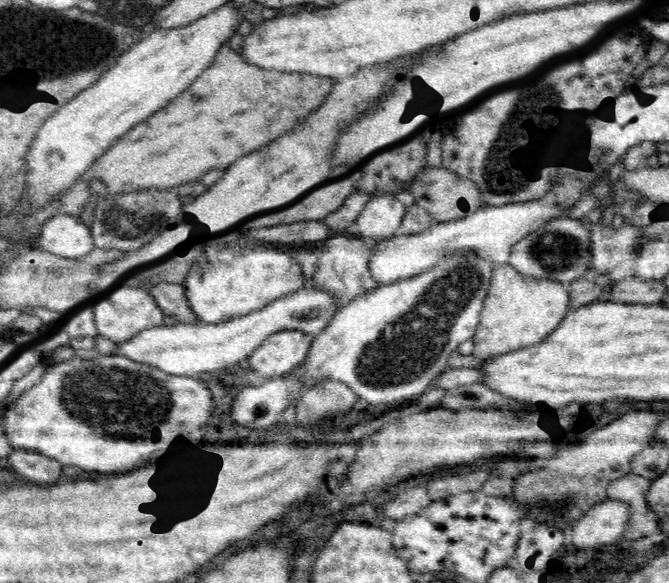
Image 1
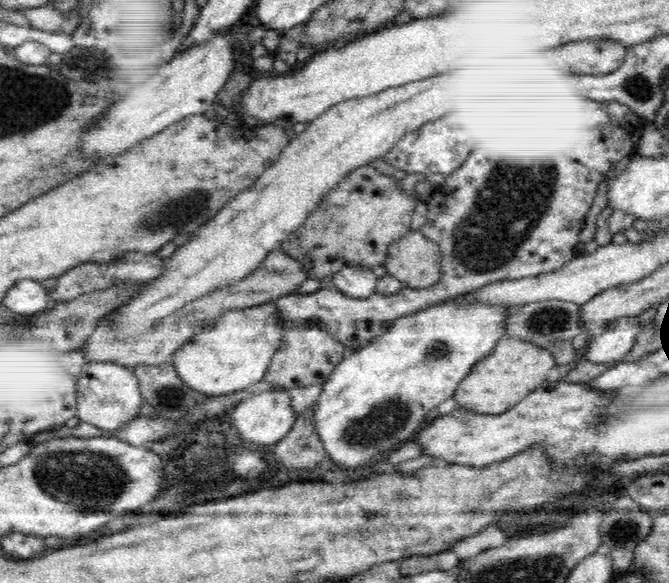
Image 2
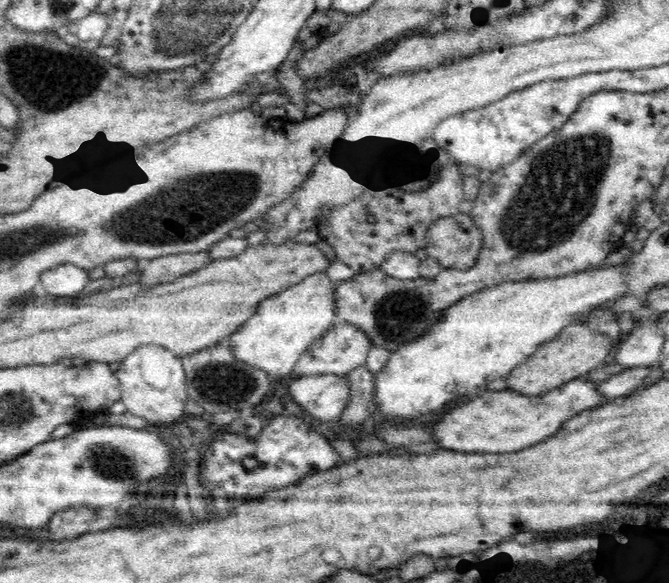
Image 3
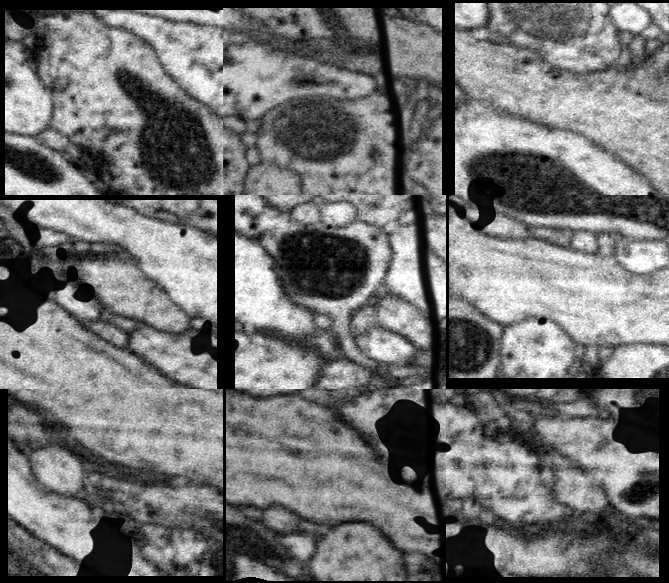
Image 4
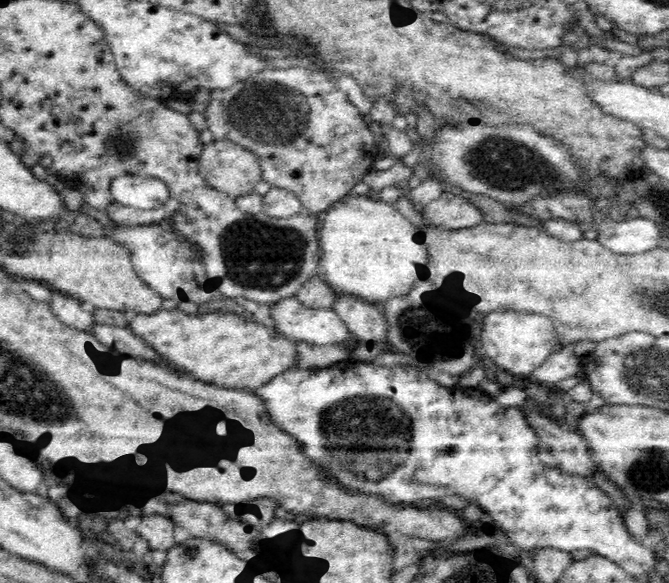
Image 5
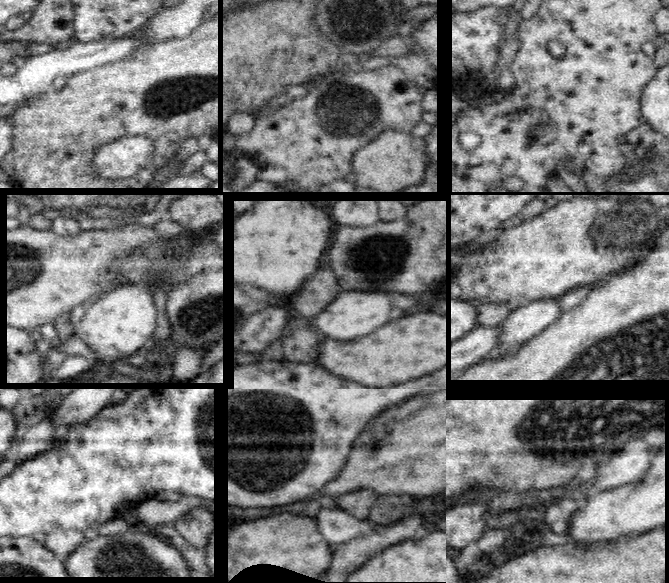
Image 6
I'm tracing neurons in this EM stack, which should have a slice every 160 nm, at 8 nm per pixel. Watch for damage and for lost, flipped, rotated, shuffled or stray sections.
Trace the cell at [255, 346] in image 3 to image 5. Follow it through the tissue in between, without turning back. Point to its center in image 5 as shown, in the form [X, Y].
[370, 252]

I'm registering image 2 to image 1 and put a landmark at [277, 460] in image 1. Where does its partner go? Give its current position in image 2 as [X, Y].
[248, 531]

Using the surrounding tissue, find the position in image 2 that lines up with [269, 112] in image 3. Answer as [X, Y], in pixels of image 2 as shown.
[222, 128]

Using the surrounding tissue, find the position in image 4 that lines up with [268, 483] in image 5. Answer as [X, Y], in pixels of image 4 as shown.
[299, 490]

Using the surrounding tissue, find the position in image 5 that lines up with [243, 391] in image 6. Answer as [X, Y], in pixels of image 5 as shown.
[384, 394]

